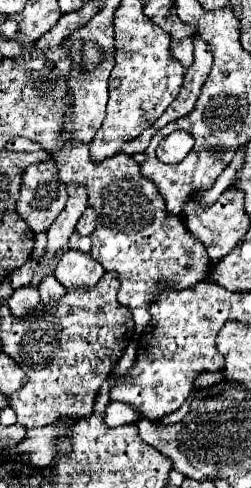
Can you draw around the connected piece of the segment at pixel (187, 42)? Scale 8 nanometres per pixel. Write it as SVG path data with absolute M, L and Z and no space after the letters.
M181 38L171 42L171 54L183 64L183 68L189 68L193 64L193 38Z

